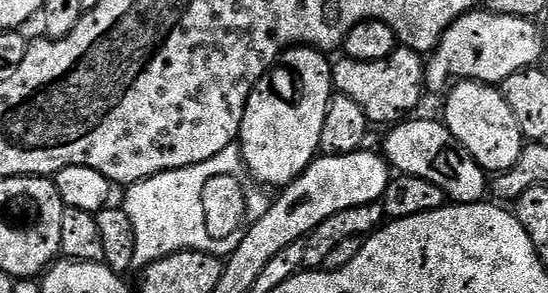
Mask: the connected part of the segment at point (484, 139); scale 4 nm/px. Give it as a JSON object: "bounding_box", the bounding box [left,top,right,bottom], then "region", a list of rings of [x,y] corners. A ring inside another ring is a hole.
{"bounding_box":[442,80,525,174],"region":[[[461,80],[446,93],[445,99],[442,123],[484,172],[498,174],[517,166],[517,158],[521,158],[525,147],[525,137],[498,87],[478,84],[475,80]]]}

